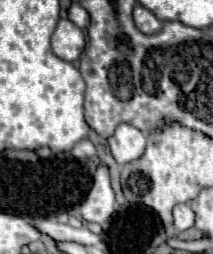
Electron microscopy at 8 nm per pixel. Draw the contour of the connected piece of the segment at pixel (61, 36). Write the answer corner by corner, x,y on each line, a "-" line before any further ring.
60,19
52,33
52,53
64,61
76,61
84,49
84,33
70,19

